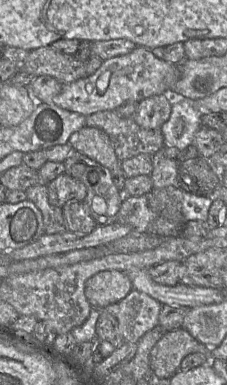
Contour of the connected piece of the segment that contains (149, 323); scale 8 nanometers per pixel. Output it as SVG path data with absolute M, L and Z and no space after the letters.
M132 289L122 300L99 310L105 310L117 318L124 341L138 343L146 332L158 324L161 308L162 304L153 297Z

